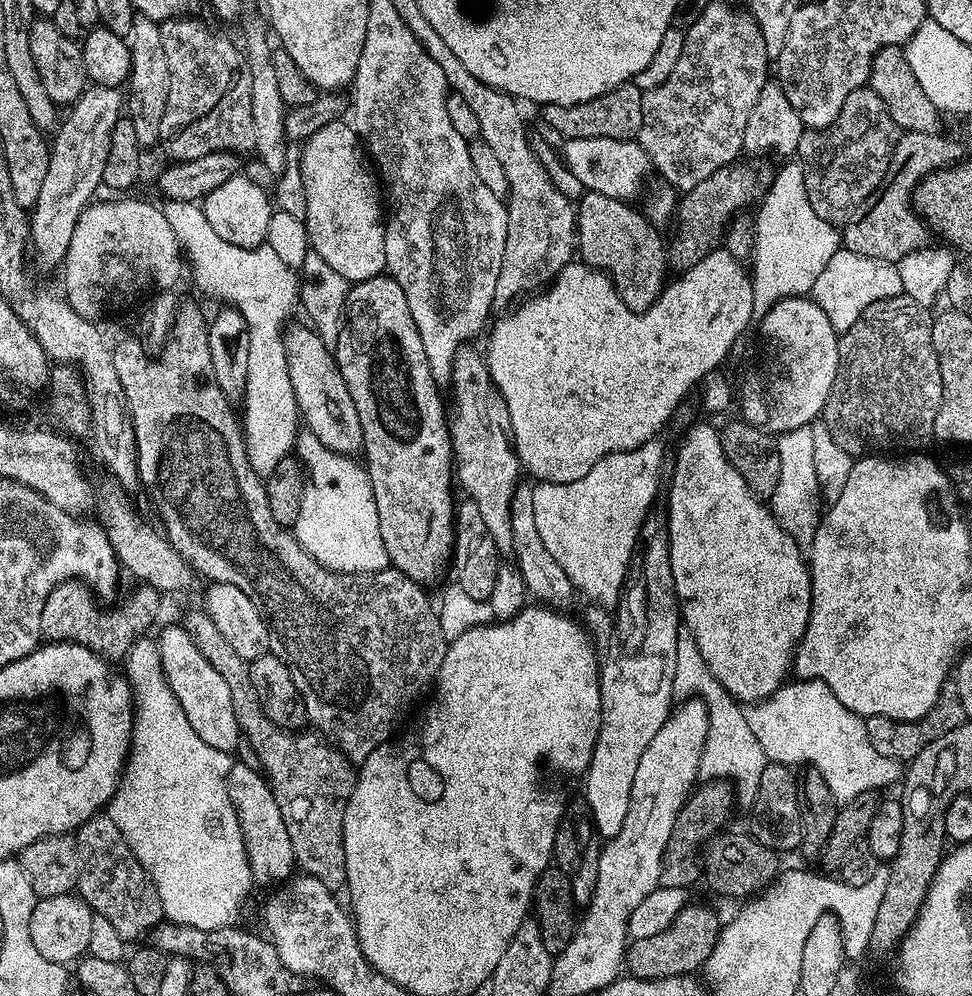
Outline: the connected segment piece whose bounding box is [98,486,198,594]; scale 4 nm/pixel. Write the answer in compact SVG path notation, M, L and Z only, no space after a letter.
M112 486L109 492L100 492L98 496L98 512L100 508L99 523L105 532L108 533L108 541L116 556L120 559L121 569L128 572L140 584L149 584L161 594L167 592L184 592L195 580L198 580L197 573L185 562L182 554L174 550L174 546L168 541L167 535L163 531L151 528L148 524L143 524L136 517L136 512L132 509L132 504L126 497L120 497L120 491Z

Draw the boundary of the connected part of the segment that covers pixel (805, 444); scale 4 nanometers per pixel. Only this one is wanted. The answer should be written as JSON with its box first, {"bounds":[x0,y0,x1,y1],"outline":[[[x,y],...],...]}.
{"bounds":[770,426,822,546],"outline":[[[811,426],[792,429],[776,436],[778,446],[778,462],[782,462],[782,474],[778,474],[778,486],[770,498],[770,507],[776,520],[801,546],[810,546],[814,542],[814,534],[820,525],[822,515],[822,497],[818,486],[818,473],[814,471],[814,430]]]}

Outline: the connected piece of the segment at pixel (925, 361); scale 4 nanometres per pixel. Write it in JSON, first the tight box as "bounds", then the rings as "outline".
{"bounds":[822,294,942,458],"outline":[[[901,294],[866,306],[862,318],[858,318],[850,330],[839,333],[837,376],[824,406],[822,422],[830,430],[834,442],[853,458],[867,457],[870,450],[880,454],[891,453],[888,452],[891,448],[924,450],[927,444],[933,443],[932,419],[942,406],[942,374],[934,350],[933,319],[927,307]]]}

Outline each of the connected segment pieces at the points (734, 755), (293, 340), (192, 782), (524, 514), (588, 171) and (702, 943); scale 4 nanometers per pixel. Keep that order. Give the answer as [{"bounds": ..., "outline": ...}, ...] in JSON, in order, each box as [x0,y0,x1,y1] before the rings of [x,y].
[{"bounds":[674,626,768,802],"outline":[[[683,626],[678,634],[674,694],[679,699],[696,697],[707,706],[708,732],[700,763],[700,776],[703,779],[733,780],[736,783],[737,797],[741,801],[751,802],[757,794],[758,781],[768,763],[767,756],[759,745],[758,738],[751,733],[750,726],[747,725],[741,703],[710,673],[694,636]]]},{"bounds":[284,322,364,457],"outline":[[[304,322],[289,323],[285,327],[284,345],[290,386],[294,386],[294,398],[303,427],[316,435],[322,446],[343,456],[355,457],[364,446],[362,422],[358,422],[358,406],[354,406],[354,398],[350,398],[350,390],[346,390],[346,378],[342,378],[336,365],[333,349],[315,327]]]},{"bounds":[106,639,254,930],"outline":[[[155,639],[136,640],[124,657],[122,667],[132,688],[132,751],[128,753],[128,762],[106,814],[114,826],[118,826],[122,838],[126,838],[126,846],[130,846],[134,858],[138,858],[154,882],[165,921],[195,926],[197,930],[233,927],[239,921],[236,919],[240,916],[240,907],[248,900],[248,891],[254,888],[238,814],[227,797],[227,775],[234,763],[233,757],[202,742],[190,722],[186,722],[186,713],[178,706],[170,682],[166,682]]]},{"bounds":[510,482,578,610],"outline":[[[521,482],[516,485],[516,493],[512,499],[512,509],[510,510],[510,526],[512,527],[512,547],[511,553],[516,554],[515,567],[524,583],[524,591],[529,597],[532,596],[537,605],[557,610],[568,610],[575,600],[578,600],[576,587],[566,578],[566,570],[552,555],[550,550],[542,542],[538,534],[538,526],[534,522],[534,494],[533,485],[528,482]]]},{"bounds":[562,138,650,202],"outline":[[[574,138],[564,140],[562,163],[590,192],[606,194],[606,198],[618,198],[629,202],[635,201],[644,179],[650,173],[650,161],[639,139],[619,140],[618,138]]]},{"bounds":[626,902,722,980],"outline":[[[695,902],[685,904],[662,934],[654,934],[654,938],[638,938],[629,943],[626,949],[627,975],[637,976],[640,980],[657,980],[699,973],[699,968],[701,971],[707,965],[720,937],[721,927],[722,920],[716,917],[714,909]]]}]

